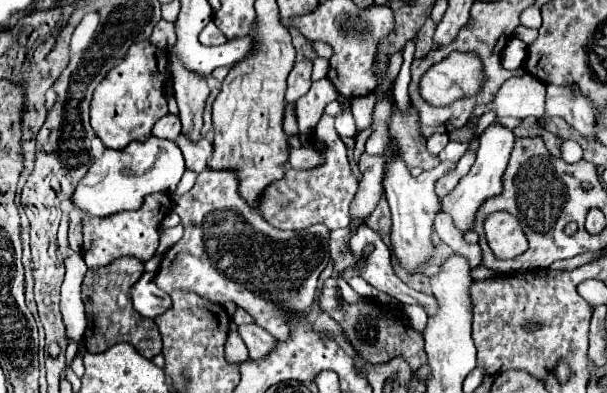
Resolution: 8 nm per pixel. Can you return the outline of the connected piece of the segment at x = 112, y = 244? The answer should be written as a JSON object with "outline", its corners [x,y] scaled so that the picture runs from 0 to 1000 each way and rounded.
{"outline":[[[252,491],[239,501],[239,517],[226,537],[206,537],[196,547],[183,547],[176,557],[143,557],[140,593],[137,593],[137,659],[147,684],[170,679],[186,669],[196,654],[226,654],[232,664],[245,664],[262,628],[262,593],[259,578],[265,573],[269,552],[278,547],[285,532],[282,501],[275,491]]]}

